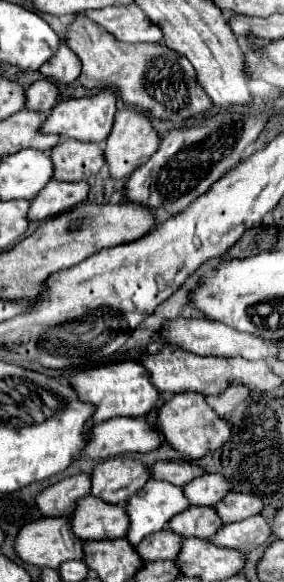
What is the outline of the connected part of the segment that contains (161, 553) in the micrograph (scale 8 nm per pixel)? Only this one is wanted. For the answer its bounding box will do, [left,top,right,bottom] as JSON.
[136,530,180,562]

